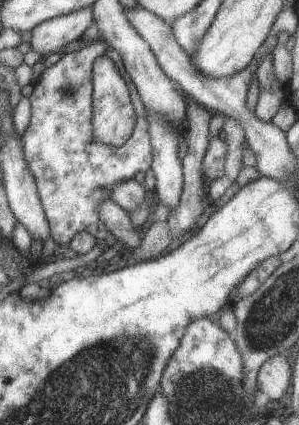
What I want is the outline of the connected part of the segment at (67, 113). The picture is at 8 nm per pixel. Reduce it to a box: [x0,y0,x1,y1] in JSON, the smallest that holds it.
[20,39,152,251]

